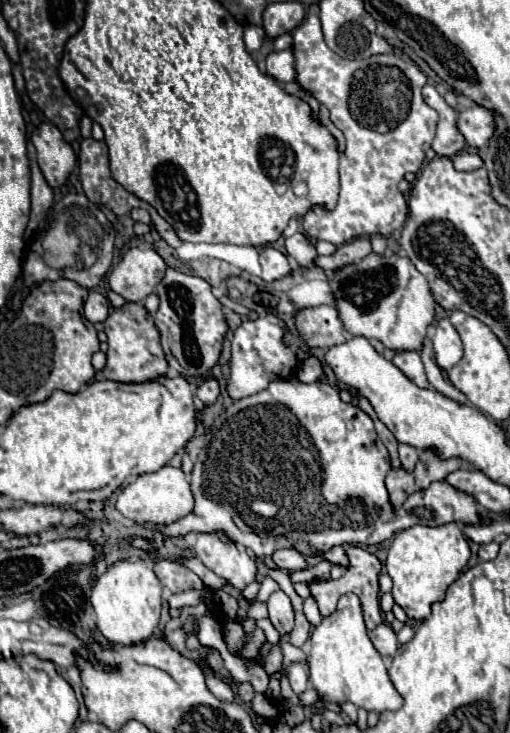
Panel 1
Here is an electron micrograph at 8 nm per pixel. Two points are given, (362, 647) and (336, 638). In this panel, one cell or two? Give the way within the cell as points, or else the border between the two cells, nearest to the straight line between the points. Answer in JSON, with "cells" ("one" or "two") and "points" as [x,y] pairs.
{"cells":"one","points":[[358,645]]}

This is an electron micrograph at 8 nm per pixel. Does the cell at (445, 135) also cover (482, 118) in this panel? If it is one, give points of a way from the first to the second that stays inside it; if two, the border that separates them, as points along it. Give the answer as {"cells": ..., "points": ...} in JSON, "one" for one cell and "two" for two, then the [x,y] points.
{"cells":"two","points":[[459,109],[458,127],[460,133],[462,133],[462,135],[464,135],[464,137],[466,138],[467,146],[469,148]]}

